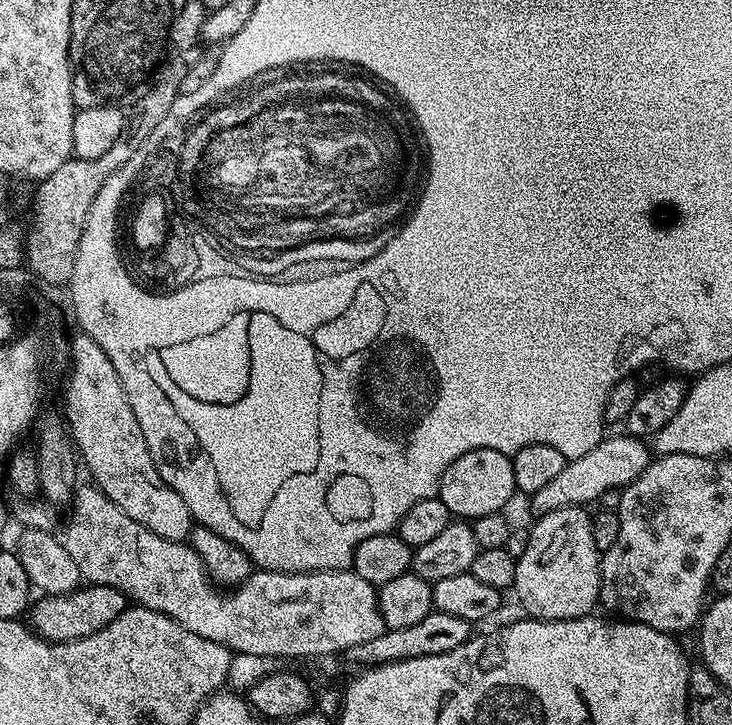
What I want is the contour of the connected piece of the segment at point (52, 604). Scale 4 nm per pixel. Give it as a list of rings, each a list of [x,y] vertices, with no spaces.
[[[81,586],[64,596],[44,596],[37,604],[35,601],[30,608],[30,627],[37,636],[54,644],[81,640],[102,630],[102,626],[110,626],[110,622],[114,622],[129,604],[127,596],[110,586]]]

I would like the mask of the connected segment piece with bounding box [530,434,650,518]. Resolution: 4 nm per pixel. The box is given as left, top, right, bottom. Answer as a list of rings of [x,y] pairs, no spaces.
[[[621,434],[621,436],[605,435],[594,446],[594,450],[589,450],[582,454],[582,458],[574,458],[565,462],[559,474],[552,479],[542,490],[531,493],[533,517],[539,518],[550,514],[554,510],[563,508],[574,508],[577,506],[595,505],[600,496],[605,494],[608,488],[619,488],[621,490],[633,484],[650,463],[649,445],[643,439]]]

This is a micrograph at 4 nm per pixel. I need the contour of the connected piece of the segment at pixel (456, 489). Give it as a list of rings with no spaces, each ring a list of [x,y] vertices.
[[[479,448],[454,458],[454,462],[446,466],[446,474],[442,474],[438,498],[453,517],[471,522],[486,514],[503,513],[504,507],[511,502],[512,496],[516,495],[511,455],[489,448]]]

